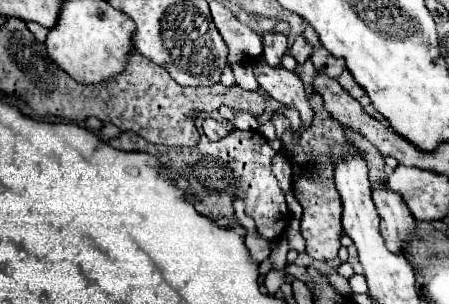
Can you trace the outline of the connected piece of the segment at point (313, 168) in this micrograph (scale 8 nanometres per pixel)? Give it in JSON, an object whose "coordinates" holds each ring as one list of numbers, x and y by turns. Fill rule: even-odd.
{"coordinates":[[313,93,309,97,309,105,313,109,313,121,309,127,299,127,299,145,295,145,291,151,287,151,287,159,293,167,293,193,297,197,297,201,303,207,303,215,301,215,301,235,307,241,307,253,313,259,337,259,337,251,339,251,339,239,343,235,343,227,341,227,341,199,339,199,339,191,335,187,335,179,333,179,333,161,331,159,331,151,335,151,335,147,341,147,345,141,351,143,351,139,347,137,343,125,339,121,335,121,323,107,323,99]]}

